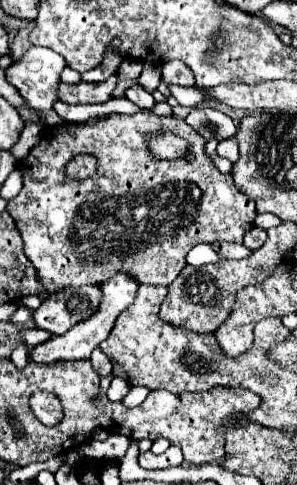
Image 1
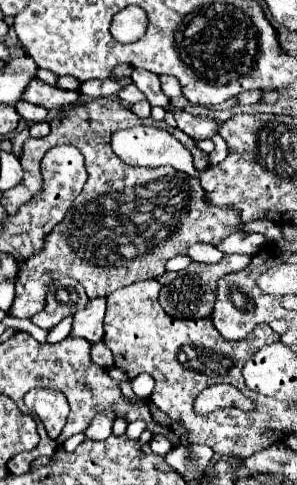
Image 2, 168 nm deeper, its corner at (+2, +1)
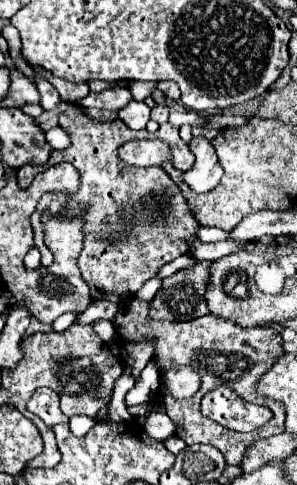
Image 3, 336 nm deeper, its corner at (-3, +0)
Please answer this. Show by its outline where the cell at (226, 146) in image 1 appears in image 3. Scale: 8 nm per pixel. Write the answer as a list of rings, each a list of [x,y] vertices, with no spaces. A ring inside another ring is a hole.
[[[193,136],[193,140],[187,146],[195,156],[195,164],[187,172],[183,172],[181,180],[187,182],[187,186],[195,192],[213,190],[219,184],[223,170],[217,164],[217,156],[211,142],[203,136]]]

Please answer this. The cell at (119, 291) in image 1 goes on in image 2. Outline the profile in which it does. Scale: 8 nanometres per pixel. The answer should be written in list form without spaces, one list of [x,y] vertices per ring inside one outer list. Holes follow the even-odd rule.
[[[96,297],[90,299],[86,309],[76,313],[72,331],[70,335],[82,337],[88,343],[98,343],[102,341],[102,323],[104,323],[104,313],[106,313],[106,297]]]

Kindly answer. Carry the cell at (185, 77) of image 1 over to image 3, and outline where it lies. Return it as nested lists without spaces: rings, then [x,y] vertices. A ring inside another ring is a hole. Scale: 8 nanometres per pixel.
[[[157,82],[157,88],[171,100],[179,100],[179,86],[175,82]]]

